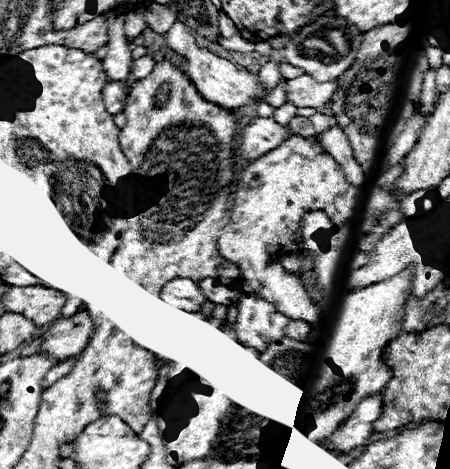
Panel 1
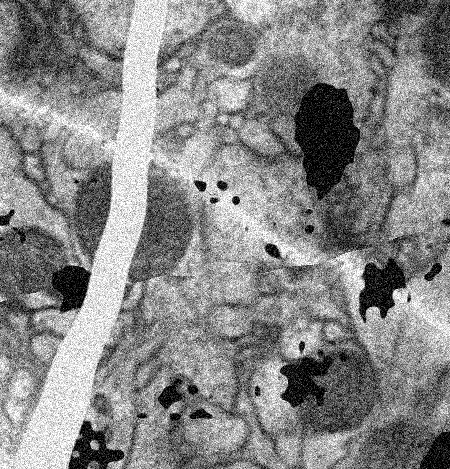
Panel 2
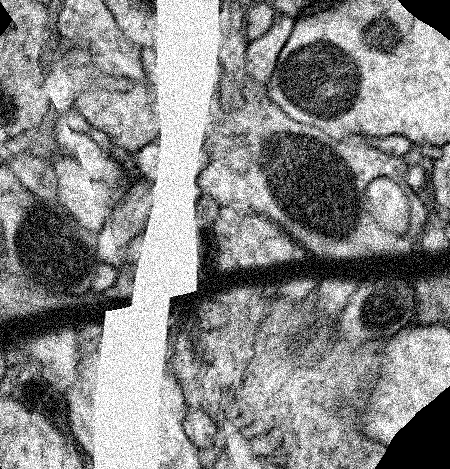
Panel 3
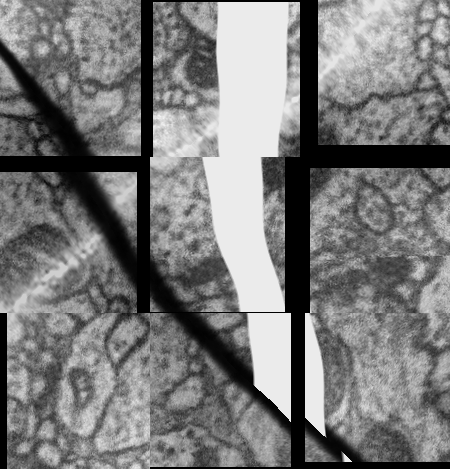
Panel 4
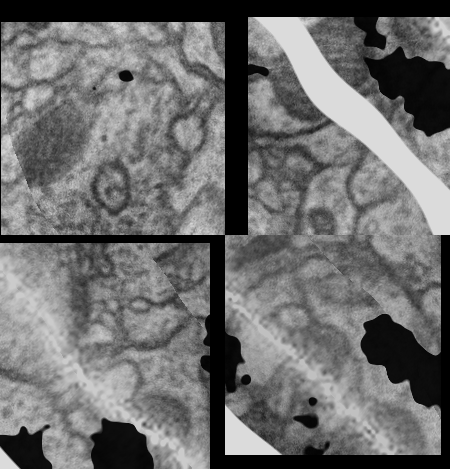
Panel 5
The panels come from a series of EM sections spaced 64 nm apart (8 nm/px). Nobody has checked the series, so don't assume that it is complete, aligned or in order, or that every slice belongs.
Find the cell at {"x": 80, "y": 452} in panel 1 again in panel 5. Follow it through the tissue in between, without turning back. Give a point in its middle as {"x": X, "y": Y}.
{"x": 239, "y": 402}

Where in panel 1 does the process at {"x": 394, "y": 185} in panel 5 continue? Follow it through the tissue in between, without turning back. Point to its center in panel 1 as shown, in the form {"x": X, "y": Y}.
{"x": 62, "y": 370}

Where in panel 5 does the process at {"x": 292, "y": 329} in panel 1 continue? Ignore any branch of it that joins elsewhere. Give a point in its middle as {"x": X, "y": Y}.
{"x": 298, "y": 317}

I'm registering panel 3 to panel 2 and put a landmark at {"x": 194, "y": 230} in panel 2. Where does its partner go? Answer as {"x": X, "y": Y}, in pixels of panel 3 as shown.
{"x": 282, "y": 217}

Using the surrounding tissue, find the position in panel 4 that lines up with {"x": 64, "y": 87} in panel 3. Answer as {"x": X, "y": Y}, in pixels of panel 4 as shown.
{"x": 176, "y": 397}

